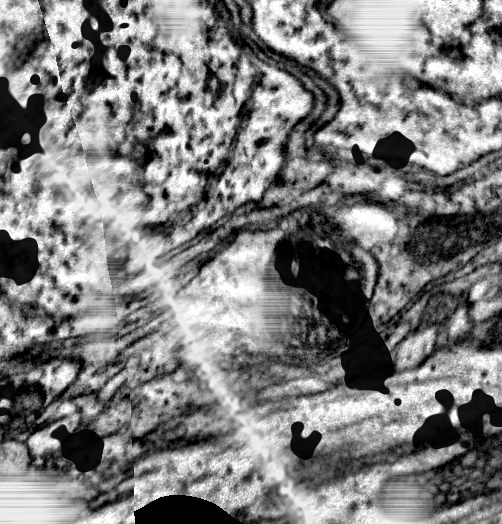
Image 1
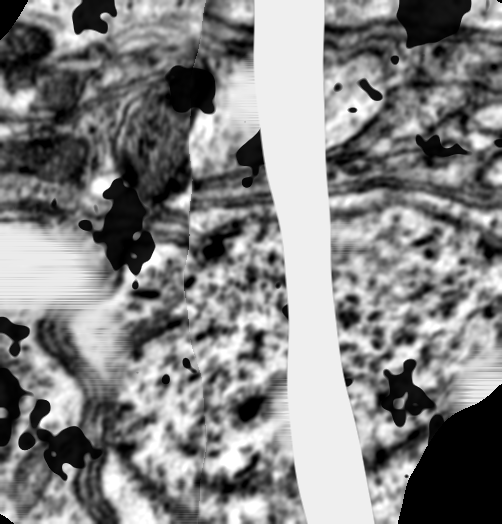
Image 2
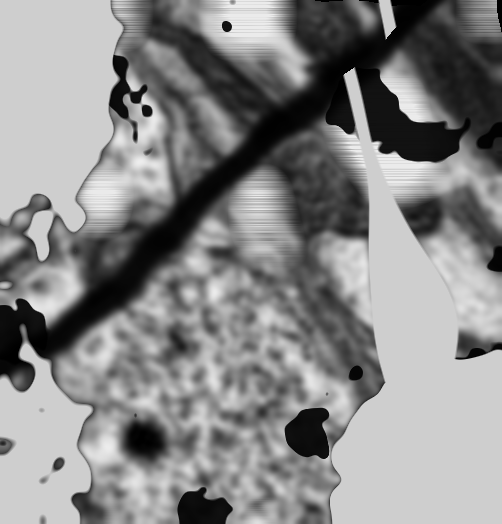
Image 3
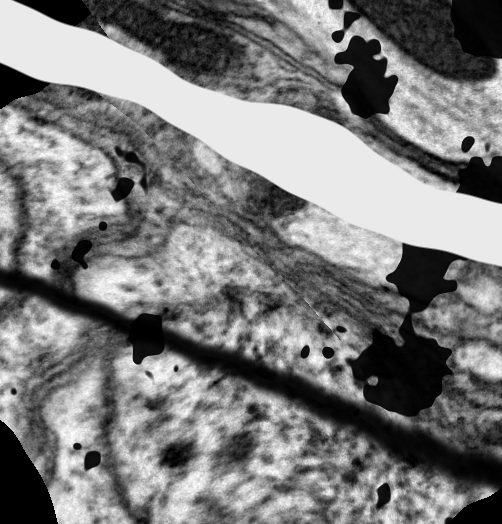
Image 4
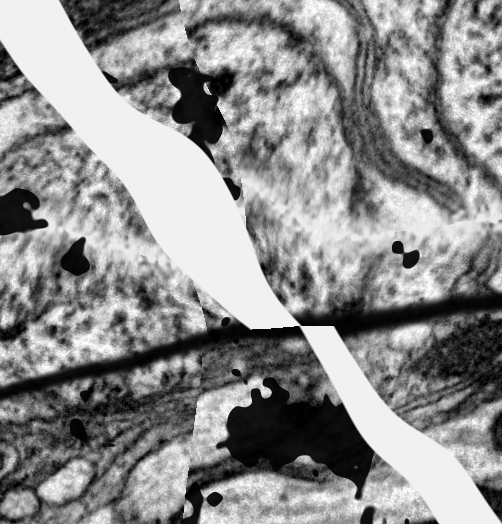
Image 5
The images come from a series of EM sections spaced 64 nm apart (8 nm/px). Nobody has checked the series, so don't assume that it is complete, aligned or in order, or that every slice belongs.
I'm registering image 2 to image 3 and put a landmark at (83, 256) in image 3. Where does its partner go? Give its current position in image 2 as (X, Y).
(41, 354)

